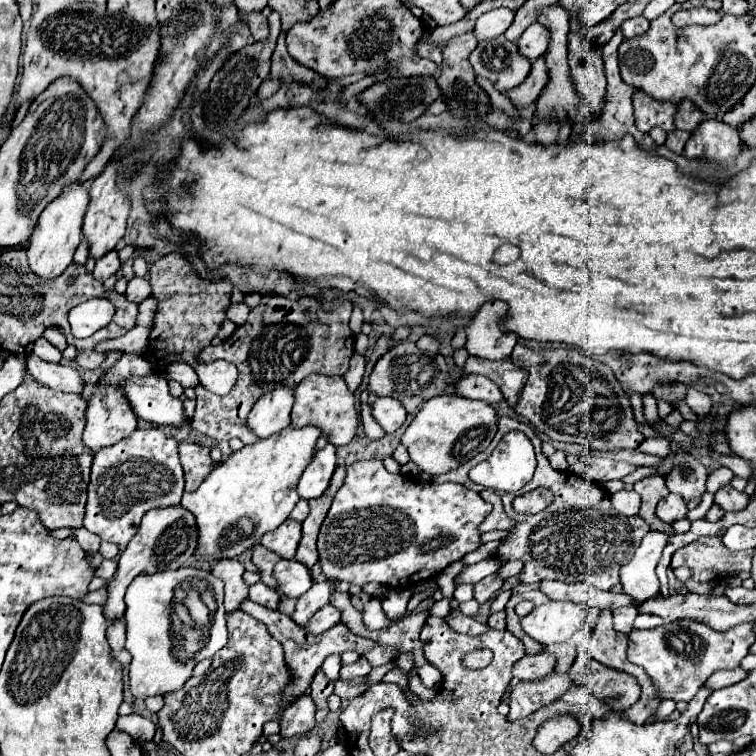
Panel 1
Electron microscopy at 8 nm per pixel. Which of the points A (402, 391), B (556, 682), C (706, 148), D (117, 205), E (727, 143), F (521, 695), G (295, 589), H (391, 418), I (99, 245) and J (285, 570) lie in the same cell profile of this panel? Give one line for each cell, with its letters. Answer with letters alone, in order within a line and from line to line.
A
B F
C E
D I
G J
H

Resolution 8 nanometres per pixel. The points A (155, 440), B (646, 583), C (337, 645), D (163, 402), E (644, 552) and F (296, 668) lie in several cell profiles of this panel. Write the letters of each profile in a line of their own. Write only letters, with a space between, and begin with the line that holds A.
A
B E
C F
D

